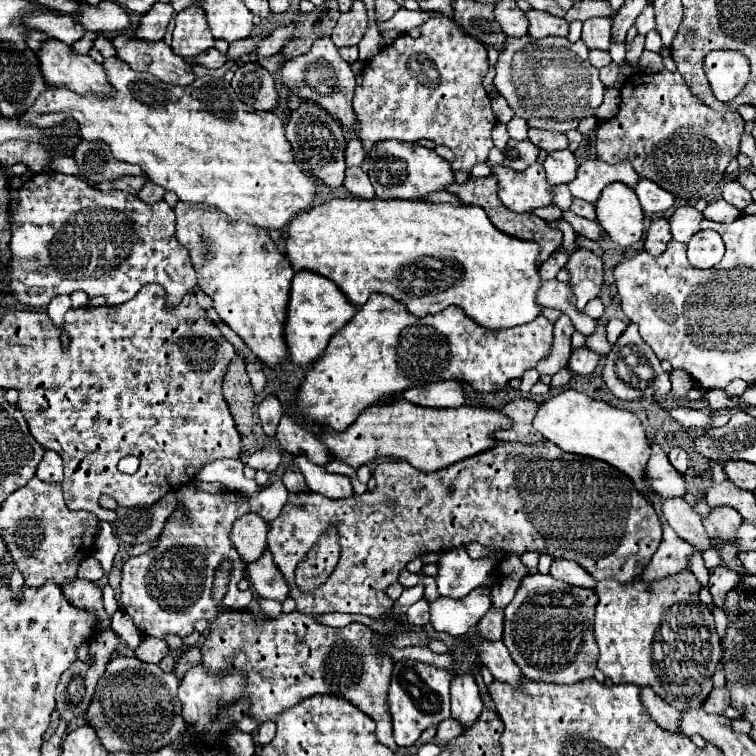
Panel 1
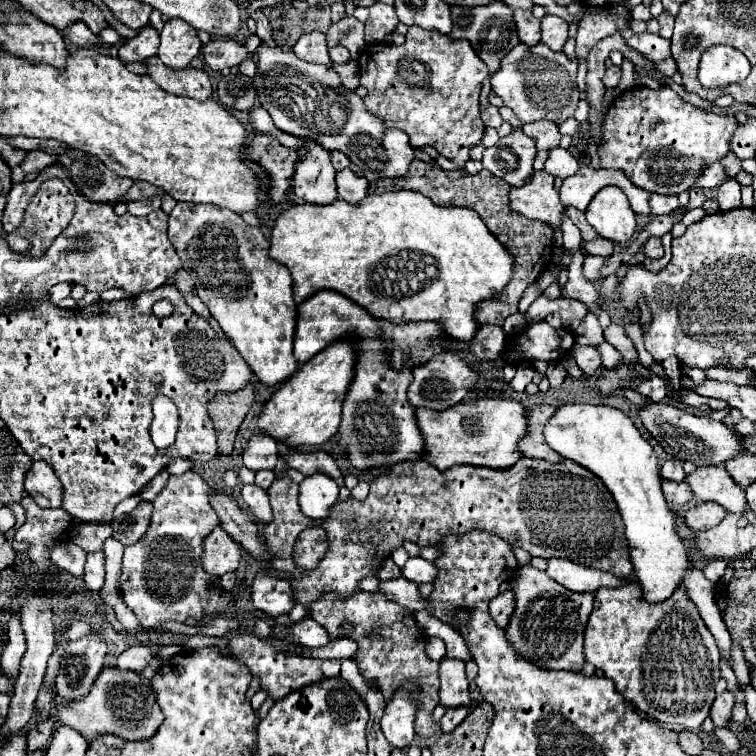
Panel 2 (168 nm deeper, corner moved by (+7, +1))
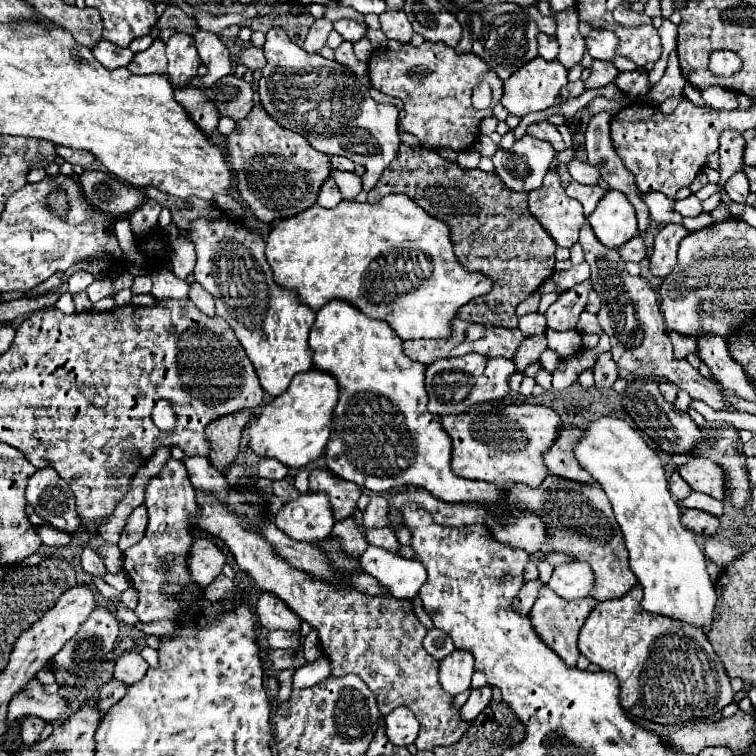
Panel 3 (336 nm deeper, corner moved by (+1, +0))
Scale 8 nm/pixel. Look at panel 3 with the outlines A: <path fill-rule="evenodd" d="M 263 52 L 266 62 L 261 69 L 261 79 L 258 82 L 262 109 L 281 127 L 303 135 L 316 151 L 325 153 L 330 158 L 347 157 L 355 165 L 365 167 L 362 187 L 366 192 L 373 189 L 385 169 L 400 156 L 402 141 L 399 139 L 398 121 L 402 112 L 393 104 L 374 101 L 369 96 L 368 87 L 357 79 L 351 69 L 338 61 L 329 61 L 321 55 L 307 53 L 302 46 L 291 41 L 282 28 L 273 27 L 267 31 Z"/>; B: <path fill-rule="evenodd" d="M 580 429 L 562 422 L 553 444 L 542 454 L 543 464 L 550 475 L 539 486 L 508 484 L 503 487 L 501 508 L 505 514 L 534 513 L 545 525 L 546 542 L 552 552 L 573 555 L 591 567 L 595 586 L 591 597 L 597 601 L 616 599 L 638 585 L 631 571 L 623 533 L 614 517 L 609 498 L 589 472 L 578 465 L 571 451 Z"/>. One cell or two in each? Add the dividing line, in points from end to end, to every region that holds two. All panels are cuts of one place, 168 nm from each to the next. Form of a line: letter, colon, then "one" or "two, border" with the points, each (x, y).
A: one
B: two, border (550, 474), (557, 474), (580, 482), (594, 482)

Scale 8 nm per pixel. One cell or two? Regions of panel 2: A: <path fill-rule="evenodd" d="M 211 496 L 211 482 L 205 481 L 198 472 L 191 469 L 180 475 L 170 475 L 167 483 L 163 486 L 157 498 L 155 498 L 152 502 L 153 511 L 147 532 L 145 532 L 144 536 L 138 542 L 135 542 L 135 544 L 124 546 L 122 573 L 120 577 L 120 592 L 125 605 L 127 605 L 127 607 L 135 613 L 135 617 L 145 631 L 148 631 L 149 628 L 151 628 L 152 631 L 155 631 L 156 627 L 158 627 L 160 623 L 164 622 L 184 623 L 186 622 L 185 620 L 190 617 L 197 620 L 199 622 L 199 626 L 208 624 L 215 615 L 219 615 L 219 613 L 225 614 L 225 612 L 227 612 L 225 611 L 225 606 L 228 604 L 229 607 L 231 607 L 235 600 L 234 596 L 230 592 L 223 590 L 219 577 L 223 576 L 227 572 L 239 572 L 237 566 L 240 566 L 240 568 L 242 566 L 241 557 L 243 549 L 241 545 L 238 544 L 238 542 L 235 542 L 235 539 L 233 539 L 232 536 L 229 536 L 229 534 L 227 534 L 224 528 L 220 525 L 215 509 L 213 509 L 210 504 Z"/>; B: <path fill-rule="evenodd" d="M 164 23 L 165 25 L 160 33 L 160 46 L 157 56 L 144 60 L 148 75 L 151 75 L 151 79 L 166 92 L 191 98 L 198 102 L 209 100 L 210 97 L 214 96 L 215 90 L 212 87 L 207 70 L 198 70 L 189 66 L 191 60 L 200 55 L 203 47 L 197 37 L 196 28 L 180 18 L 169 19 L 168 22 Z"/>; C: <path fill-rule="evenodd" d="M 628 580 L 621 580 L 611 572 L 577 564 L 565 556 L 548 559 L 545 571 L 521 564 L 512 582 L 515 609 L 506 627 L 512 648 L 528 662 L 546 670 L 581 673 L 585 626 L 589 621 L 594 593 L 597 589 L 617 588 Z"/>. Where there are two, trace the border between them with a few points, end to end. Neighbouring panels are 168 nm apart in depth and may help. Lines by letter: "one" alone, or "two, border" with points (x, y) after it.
A: two, border (219, 525), (202, 541), (201, 553), (202, 567), (210, 575), (218, 577)
B: two, border (156, 56), (172, 69), (189, 67)
C: two, border (545, 571), (554, 581), (568, 590), (593, 593)

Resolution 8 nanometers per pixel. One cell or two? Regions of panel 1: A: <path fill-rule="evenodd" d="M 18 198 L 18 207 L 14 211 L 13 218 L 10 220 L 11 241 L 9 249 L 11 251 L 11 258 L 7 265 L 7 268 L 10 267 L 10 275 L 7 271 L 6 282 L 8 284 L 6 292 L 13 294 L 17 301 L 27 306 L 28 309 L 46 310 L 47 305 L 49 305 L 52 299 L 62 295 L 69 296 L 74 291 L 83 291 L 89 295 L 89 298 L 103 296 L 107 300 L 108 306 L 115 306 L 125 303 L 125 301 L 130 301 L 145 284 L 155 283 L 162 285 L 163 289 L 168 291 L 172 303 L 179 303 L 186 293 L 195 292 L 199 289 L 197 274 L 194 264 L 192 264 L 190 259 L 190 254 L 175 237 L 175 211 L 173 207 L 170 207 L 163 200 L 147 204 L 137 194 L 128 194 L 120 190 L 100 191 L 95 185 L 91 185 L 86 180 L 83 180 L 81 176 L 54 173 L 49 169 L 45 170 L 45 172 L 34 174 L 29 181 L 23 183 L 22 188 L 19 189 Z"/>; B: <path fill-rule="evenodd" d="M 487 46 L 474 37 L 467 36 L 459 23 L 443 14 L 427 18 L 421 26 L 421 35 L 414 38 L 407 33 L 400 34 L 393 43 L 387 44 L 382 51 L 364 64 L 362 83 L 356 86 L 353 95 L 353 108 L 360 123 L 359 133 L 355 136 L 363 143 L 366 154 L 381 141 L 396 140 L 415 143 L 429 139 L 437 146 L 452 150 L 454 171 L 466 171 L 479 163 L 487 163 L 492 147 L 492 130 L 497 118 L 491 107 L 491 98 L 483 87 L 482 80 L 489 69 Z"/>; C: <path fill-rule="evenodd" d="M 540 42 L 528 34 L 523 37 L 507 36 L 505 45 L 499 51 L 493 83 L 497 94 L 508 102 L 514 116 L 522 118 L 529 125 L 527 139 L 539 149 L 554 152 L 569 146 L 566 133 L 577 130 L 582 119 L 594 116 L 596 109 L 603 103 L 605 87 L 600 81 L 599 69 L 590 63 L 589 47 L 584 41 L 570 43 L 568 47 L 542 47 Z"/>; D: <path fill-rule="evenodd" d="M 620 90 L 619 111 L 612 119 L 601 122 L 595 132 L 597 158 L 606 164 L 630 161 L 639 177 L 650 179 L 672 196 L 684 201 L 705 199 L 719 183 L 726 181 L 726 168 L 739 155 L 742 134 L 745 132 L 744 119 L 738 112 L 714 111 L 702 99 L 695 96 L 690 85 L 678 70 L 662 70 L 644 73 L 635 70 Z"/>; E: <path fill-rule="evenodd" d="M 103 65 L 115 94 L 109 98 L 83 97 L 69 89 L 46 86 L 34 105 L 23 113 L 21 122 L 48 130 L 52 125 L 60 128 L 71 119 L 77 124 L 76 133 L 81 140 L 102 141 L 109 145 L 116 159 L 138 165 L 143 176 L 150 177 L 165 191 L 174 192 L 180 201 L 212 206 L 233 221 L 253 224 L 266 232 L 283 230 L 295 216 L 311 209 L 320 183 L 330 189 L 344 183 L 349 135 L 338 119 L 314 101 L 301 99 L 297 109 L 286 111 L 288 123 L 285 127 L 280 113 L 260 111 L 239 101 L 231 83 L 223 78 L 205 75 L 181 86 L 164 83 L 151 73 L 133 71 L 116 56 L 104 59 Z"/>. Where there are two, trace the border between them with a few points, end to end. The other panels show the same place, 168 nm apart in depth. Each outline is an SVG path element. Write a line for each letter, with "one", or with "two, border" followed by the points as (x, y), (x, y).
A: one
B: one
C: two, border (529, 128), (544, 128), (564, 134)
D: one
E: two, border (285, 127), (284, 136), (291, 144), (294, 159), (303, 170), (320, 182)

